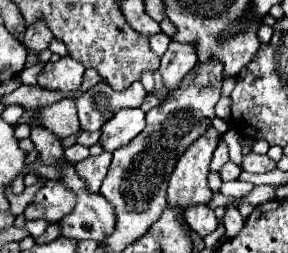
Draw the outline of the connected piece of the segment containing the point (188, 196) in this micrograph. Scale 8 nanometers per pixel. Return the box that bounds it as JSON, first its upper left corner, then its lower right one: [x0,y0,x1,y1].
[168,128,218,210]

